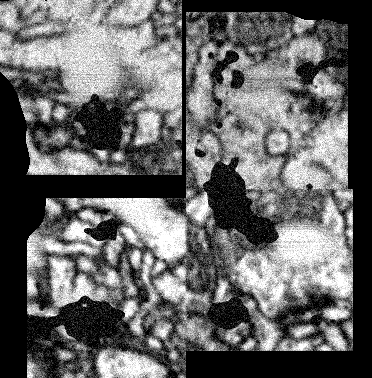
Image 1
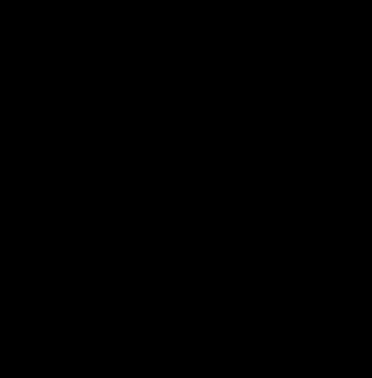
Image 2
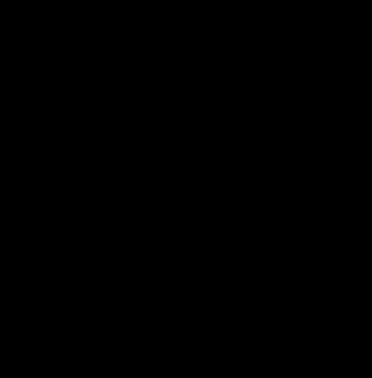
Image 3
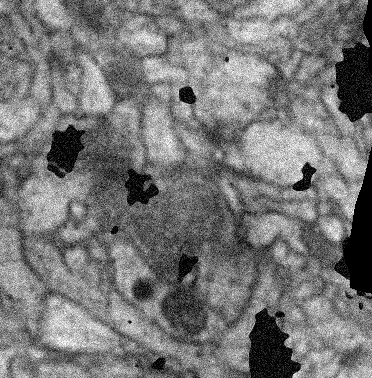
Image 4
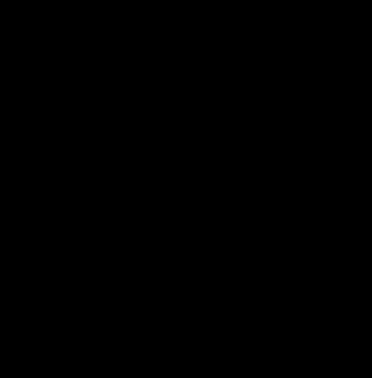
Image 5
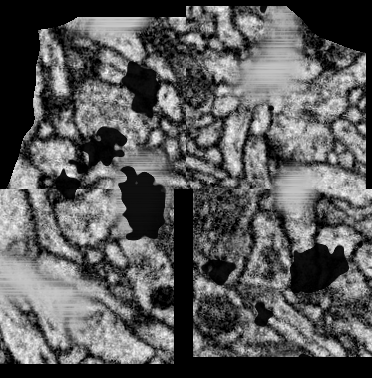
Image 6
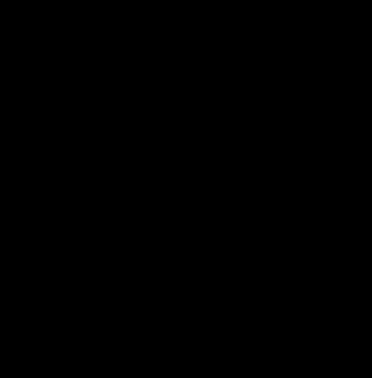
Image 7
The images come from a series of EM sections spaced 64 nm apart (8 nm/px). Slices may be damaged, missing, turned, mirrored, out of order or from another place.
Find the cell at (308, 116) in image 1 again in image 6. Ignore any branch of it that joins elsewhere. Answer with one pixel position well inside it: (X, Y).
(298, 139)

